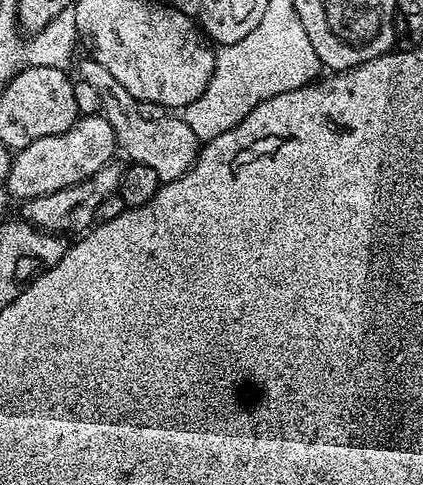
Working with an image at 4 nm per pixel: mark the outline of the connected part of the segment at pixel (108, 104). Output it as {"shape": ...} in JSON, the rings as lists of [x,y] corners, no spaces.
{"shape":[[[95,60],[87,61],[81,64],[79,77],[86,84],[98,88],[98,96],[102,96],[102,117],[114,128],[116,145],[128,157],[127,161],[154,168],[161,183],[181,178],[196,162],[202,145],[190,124],[186,124],[180,116],[169,116],[162,120],[144,119],[136,98],[130,96],[130,92],[126,92],[126,88],[122,88],[122,84],[118,84],[118,80],[114,80],[114,76],[102,68],[102,64]]]}

